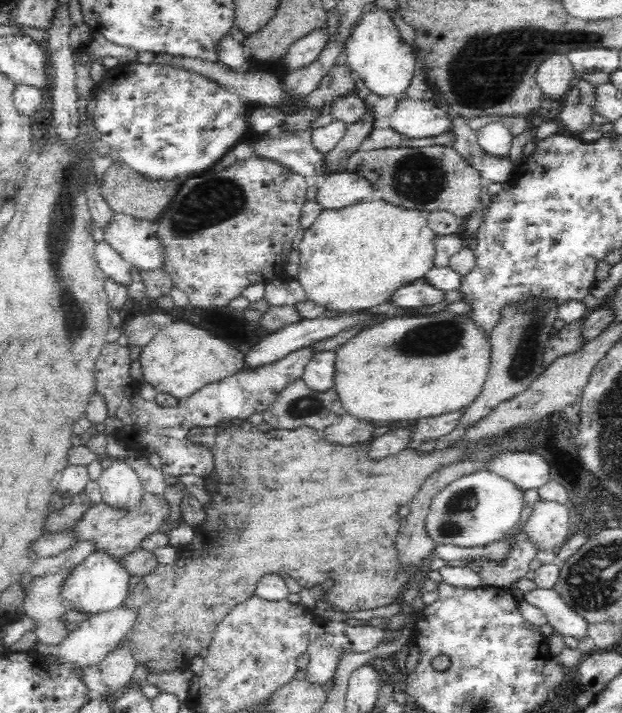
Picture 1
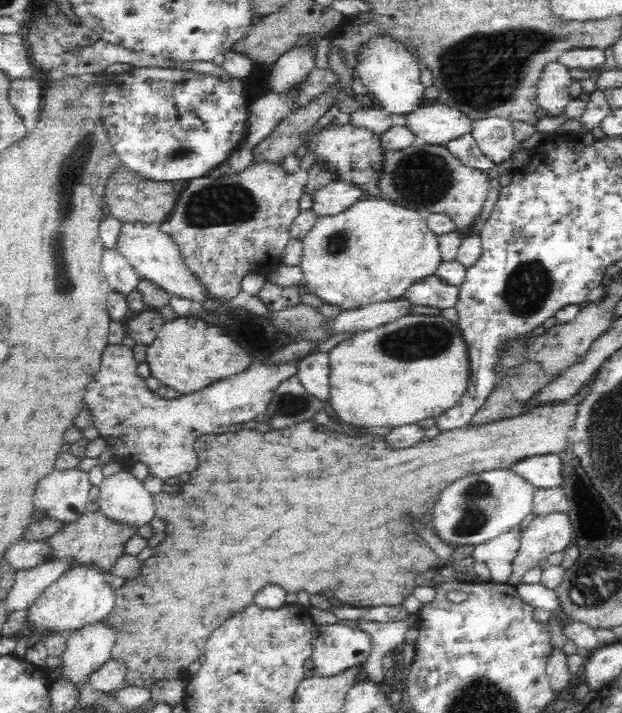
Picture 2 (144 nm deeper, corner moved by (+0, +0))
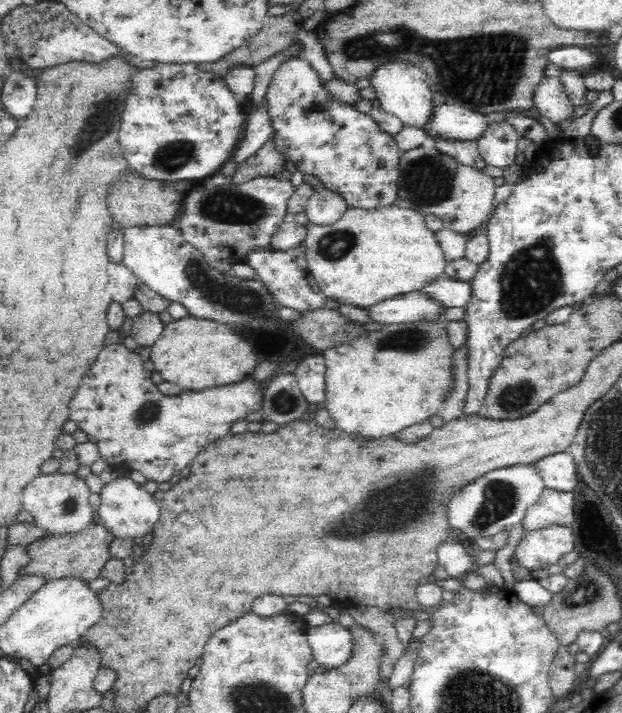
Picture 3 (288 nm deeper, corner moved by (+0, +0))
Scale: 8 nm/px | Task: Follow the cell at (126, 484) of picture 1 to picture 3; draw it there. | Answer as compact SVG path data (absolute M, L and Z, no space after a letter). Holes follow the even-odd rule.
M114 478L108 484L104 484L100 492L100 522L110 528L118 538L142 538L148 532L154 530L160 518L160 506L152 492L148 492L144 486L140 486L134 478Z

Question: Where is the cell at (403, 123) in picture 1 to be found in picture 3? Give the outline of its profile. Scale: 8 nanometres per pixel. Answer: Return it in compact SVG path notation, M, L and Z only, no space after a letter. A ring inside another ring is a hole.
M436 106L432 116L424 126L426 136L434 140L478 140L486 128L486 118L482 114L464 110L460 106Z

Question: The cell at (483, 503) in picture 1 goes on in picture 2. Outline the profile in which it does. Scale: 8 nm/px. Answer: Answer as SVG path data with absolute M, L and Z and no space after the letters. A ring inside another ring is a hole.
M510 470L478 472L458 478L434 500L430 526L434 528L440 542L448 544L450 548L486 544L520 526L520 522L532 512L534 490L536 488L530 488L530 484Z

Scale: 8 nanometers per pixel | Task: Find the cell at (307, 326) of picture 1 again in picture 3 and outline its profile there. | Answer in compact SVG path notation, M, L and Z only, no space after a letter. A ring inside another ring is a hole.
M412 292L400 298L392 298L392 300L382 300L376 302L368 308L364 308L366 312L366 322L374 322L374 324L404 324L404 322L412 322L412 320L422 320L422 318L440 318L444 320L442 314L444 308L440 308L438 304L430 302L426 296Z

